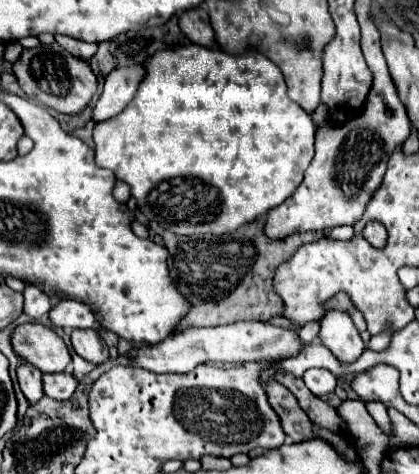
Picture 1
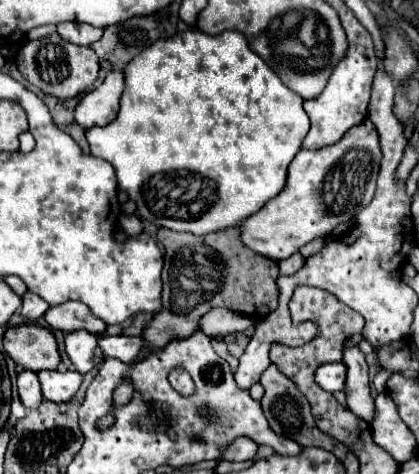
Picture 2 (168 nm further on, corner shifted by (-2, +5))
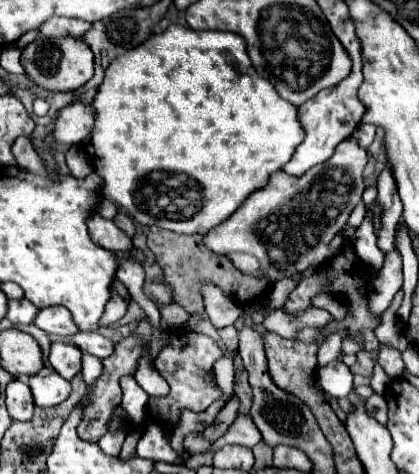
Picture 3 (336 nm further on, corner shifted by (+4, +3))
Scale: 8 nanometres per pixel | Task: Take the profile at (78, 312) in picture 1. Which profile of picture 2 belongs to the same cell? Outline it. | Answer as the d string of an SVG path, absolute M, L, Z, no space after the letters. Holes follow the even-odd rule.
M67 301L63 305L49 307L47 313L43 315L43 319L47 321L47 325L51 329L69 331L69 333L85 329L89 333L99 335L107 327L103 321L99 321L99 317L93 317L93 313L89 311L87 305L83 305L79 301Z

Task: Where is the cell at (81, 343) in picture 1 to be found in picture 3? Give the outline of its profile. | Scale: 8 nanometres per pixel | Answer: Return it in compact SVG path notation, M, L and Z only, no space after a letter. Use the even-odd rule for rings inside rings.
M57 341L51 345L49 361L51 361L53 369L69 381L81 371L81 357L83 357L81 349L77 349L73 343Z

